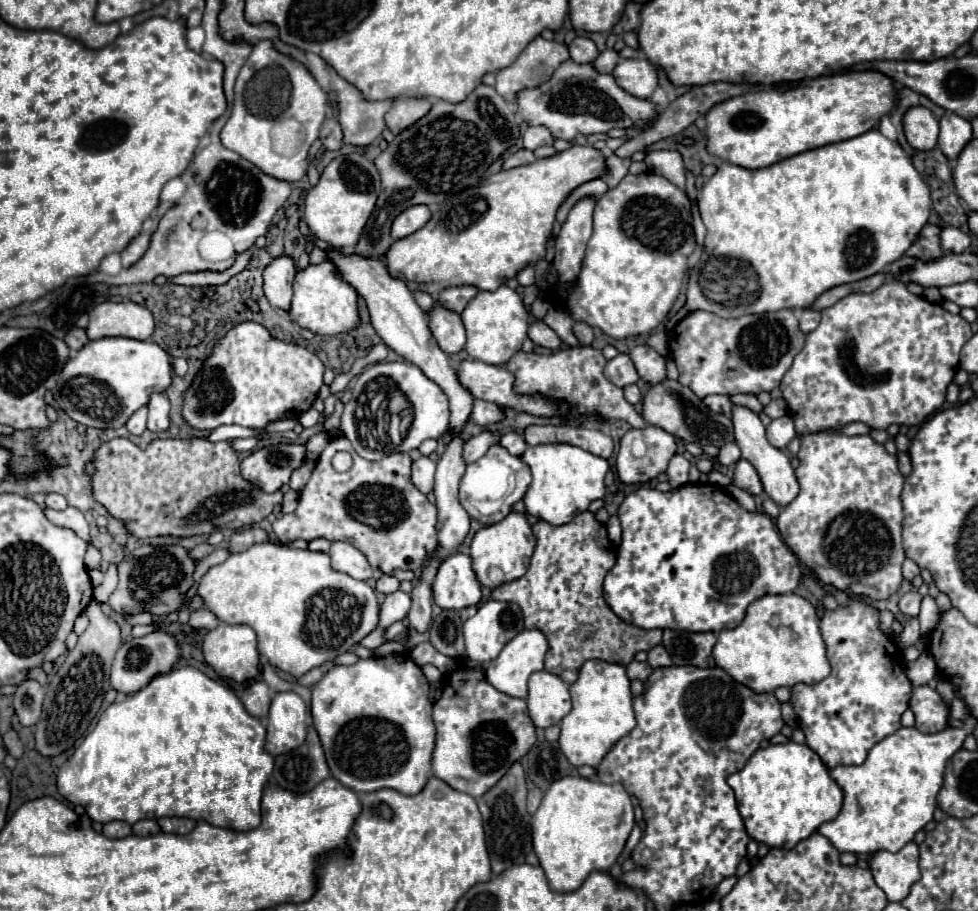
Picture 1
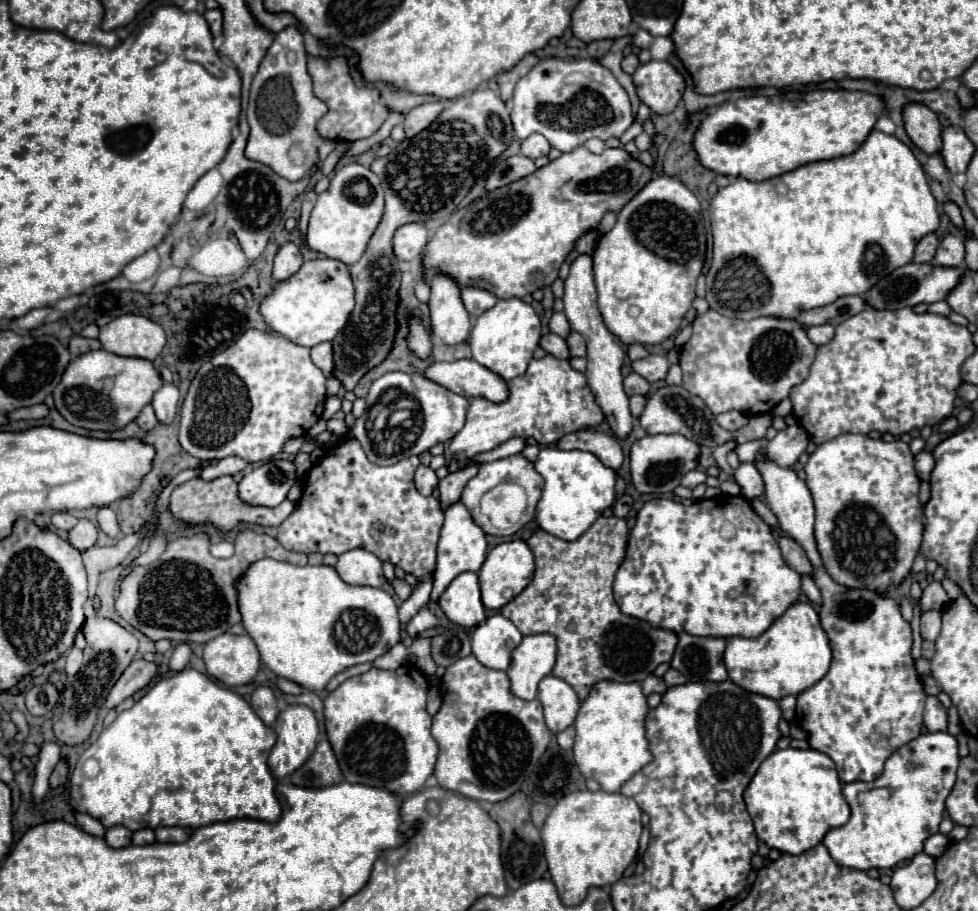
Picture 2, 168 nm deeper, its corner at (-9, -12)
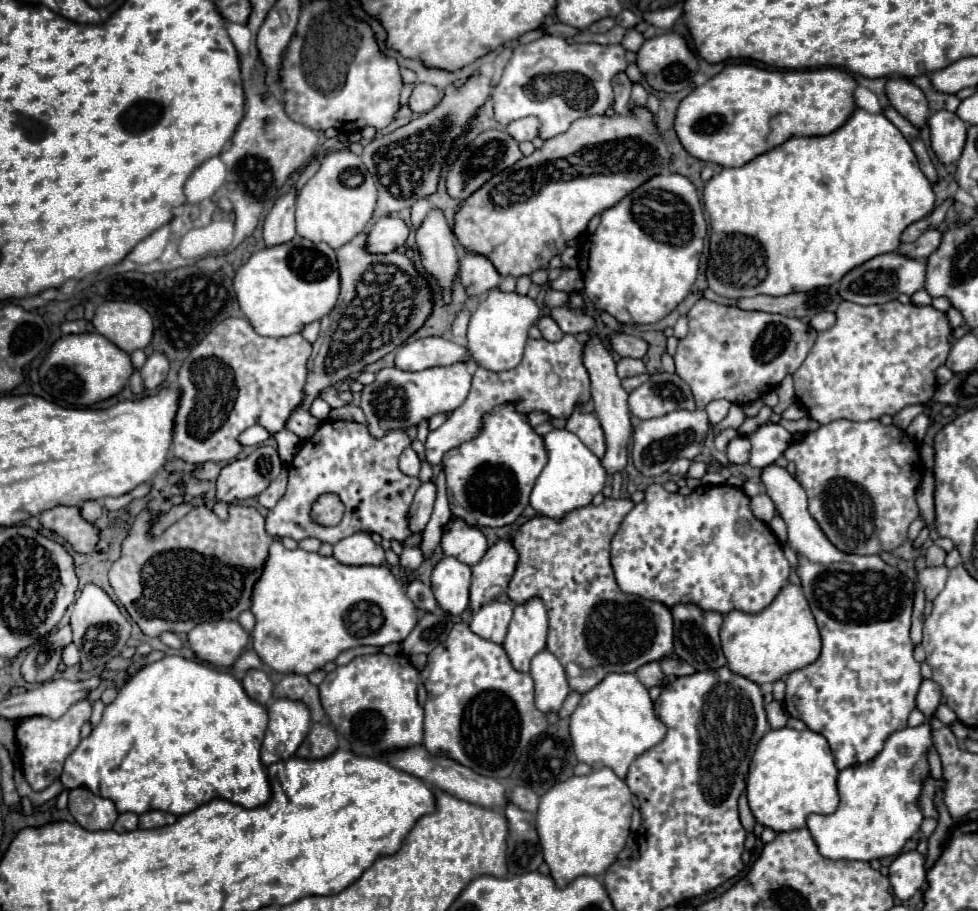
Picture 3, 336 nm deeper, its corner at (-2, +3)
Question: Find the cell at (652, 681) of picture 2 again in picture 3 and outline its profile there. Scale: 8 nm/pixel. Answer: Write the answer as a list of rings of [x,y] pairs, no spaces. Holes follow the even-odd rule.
[[[659,662],[643,664],[635,674],[637,674],[637,678],[639,678],[647,688],[653,688],[653,686],[661,686],[661,684],[663,684],[663,672],[661,672],[661,668],[659,668]]]

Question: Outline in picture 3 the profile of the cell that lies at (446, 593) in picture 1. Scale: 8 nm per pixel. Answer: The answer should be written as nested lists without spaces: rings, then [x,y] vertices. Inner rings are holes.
[[[443,558],[431,574],[431,588],[437,598],[437,604],[447,614],[461,614],[469,604],[469,584],[471,568],[457,558]]]

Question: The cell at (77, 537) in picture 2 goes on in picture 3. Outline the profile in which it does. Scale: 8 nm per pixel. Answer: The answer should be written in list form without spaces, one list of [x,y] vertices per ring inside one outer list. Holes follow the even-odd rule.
[[[91,500],[91,502],[85,502],[81,506],[81,512],[83,512],[83,518],[89,520],[89,522],[95,522],[101,514],[103,514],[103,502],[101,500]]]

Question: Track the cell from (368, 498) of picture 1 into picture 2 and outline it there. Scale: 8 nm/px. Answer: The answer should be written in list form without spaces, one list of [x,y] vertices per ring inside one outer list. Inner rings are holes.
[[[346,439],[336,447],[330,447],[320,463],[316,463],[306,475],[302,487],[302,499],[296,511],[278,527],[278,541],[288,551],[300,553],[334,553],[342,555],[350,549],[372,551],[380,561],[390,561],[402,567],[406,573],[422,579],[430,575],[436,567],[436,545],[440,537],[440,527],[444,521],[444,511],[434,497],[424,497],[416,491],[414,473],[420,465],[418,457],[408,457],[390,467],[374,465],[366,459],[360,443],[356,439]]]

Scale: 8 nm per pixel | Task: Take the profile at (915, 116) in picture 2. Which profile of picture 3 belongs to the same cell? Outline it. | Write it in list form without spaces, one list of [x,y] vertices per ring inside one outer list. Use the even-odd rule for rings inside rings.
[[[893,76],[885,84],[885,92],[887,92],[891,106],[903,118],[907,118],[917,128],[925,126],[929,106],[927,106],[925,94],[913,82],[909,82],[907,78],[901,78],[901,76]]]

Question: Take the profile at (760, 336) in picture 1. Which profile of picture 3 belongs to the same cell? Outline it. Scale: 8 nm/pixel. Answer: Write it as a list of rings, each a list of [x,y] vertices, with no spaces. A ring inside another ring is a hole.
[[[701,298],[687,314],[689,320],[689,334],[679,340],[679,348],[675,354],[677,376],[681,376],[693,392],[697,400],[697,408],[705,408],[711,400],[725,398],[733,404],[747,404],[753,402],[767,392],[771,392],[787,374],[793,374],[805,360],[807,352],[817,340],[817,332],[803,324],[797,318],[787,318],[781,314],[767,314],[767,312],[745,312],[735,306],[725,306]]]

